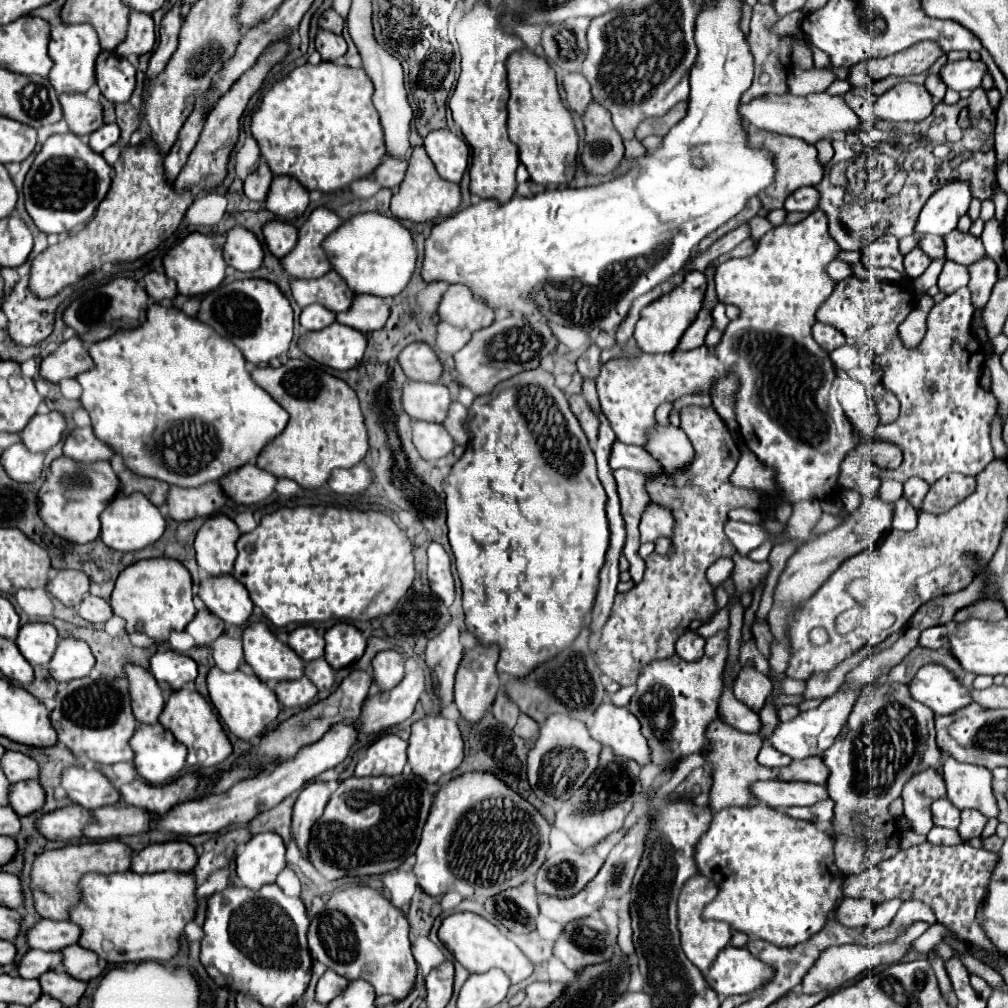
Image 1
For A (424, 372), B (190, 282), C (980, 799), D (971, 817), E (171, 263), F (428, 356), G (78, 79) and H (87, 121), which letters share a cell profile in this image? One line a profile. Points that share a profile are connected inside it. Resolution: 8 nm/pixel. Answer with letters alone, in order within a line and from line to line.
A F
B E
C
D
G
H

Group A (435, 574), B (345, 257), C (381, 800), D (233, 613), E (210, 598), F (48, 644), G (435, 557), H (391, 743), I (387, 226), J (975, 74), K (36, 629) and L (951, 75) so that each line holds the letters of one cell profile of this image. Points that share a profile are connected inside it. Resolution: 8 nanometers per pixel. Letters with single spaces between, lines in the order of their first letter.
A G
B I
C
D E
F K
H
J L

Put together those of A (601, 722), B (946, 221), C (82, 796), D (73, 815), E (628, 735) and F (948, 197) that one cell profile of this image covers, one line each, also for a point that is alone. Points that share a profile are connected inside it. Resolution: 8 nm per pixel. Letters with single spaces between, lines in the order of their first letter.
A E
B F
C
D

